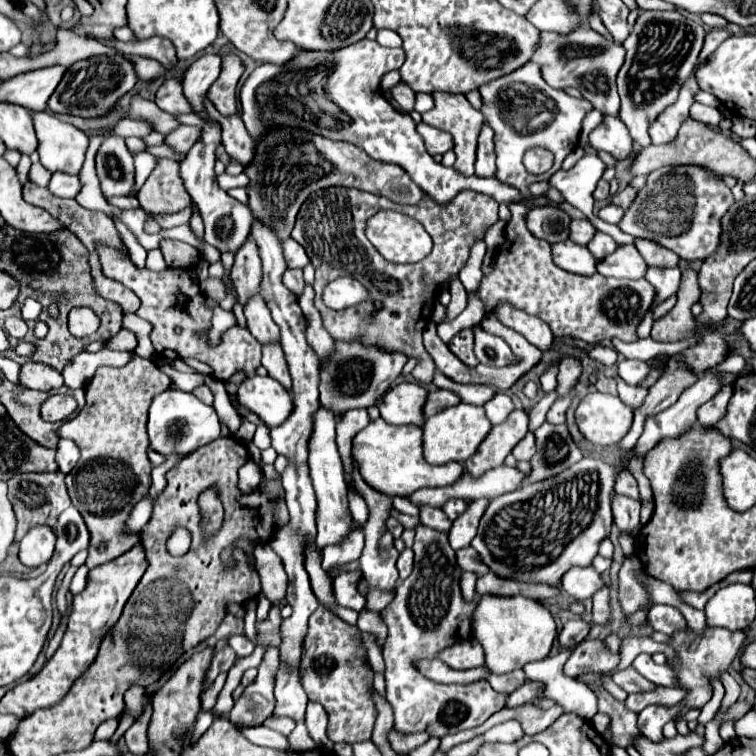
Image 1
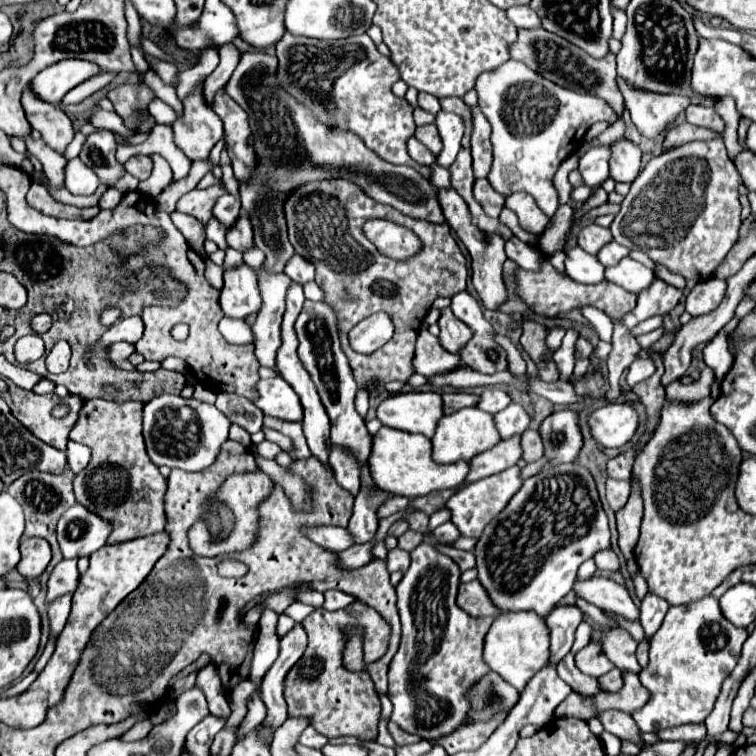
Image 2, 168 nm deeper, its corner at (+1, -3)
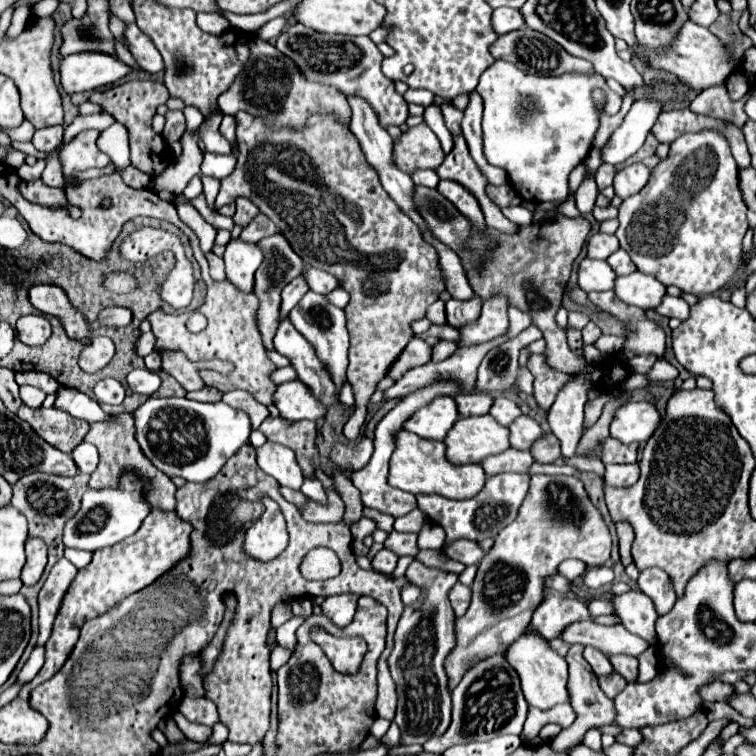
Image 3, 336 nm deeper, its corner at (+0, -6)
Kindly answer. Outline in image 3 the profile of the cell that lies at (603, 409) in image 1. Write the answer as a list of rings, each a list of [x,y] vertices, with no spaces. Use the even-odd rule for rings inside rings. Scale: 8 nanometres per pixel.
[[[627,402],[611,420],[611,436],[623,444],[647,442],[659,424],[659,412],[651,402]]]

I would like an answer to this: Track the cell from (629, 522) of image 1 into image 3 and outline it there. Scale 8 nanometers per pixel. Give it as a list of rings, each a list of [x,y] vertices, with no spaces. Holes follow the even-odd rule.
[[[609,464],[605,466],[605,484],[613,488],[627,488],[639,480],[637,464]]]

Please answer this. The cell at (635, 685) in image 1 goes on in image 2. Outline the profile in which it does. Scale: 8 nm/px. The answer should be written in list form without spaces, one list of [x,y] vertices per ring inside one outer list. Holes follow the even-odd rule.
[[[614,667],[610,673],[598,677],[598,685],[600,685],[600,691],[610,691],[610,693],[618,691],[622,687],[622,671]]]

